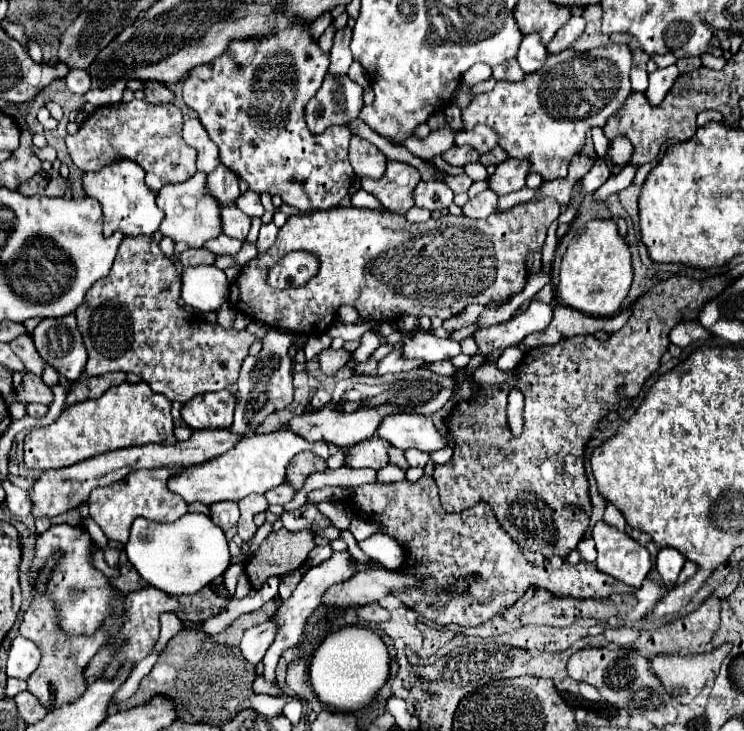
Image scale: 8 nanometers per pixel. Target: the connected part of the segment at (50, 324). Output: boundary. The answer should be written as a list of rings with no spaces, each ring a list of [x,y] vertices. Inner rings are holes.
[[[74,314],[62,318],[44,318],[32,332],[34,346],[42,360],[66,380],[76,380],[84,372],[86,348],[76,328]]]

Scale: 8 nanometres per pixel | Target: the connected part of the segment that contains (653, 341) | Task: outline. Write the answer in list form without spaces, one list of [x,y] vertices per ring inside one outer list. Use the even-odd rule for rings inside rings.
[[[672,276],[660,284],[656,284],[654,288],[650,288],[646,294],[642,294],[634,306],[634,312],[630,316],[630,320],[626,322],[626,326],[622,326],[618,332],[610,334],[610,338],[606,342],[598,342],[594,340],[594,336],[576,336],[572,340],[560,340],[560,344],[552,344],[552,346],[540,346],[540,348],[530,348],[528,352],[524,352],[524,358],[522,362],[512,370],[512,372],[500,372],[500,368],[496,368],[496,364],[480,364],[474,372],[474,382],[478,386],[476,394],[472,400],[466,400],[466,402],[458,402],[454,406],[454,410],[448,414],[446,418],[446,428],[448,432],[452,434],[454,438],[454,454],[452,458],[444,464],[444,466],[434,466],[434,480],[440,488],[440,504],[444,506],[446,512],[462,512],[464,508],[470,508],[474,506],[478,500],[484,500],[492,506],[494,514],[496,514],[496,520],[500,522],[500,526],[514,538],[514,542],[520,546],[520,548],[530,548],[532,552],[540,552],[546,560],[550,560],[552,556],[560,556],[560,558],[566,558],[572,550],[576,550],[578,542],[584,538],[584,532],[588,528],[588,518],[590,518],[590,512],[592,512],[592,504],[590,504],[590,498],[588,498],[588,480],[586,480],[586,472],[584,472],[584,446],[586,442],[590,440],[590,434],[592,430],[596,428],[596,422],[606,416],[610,410],[618,410],[618,408],[624,408],[628,406],[628,402],[640,392],[644,380],[658,370],[660,366],[660,356],[666,352],[670,340],[668,340],[668,334],[670,330],[684,322],[684,314],[686,314],[686,320],[696,320],[698,316],[698,310],[710,300],[714,298],[716,294],[720,294],[724,290],[724,286],[728,284],[728,280],[724,280],[722,276],[712,276],[712,278],[704,278],[702,282],[700,280],[694,280],[694,278],[688,278],[688,276]],[[516,386],[520,388],[520,392],[524,394],[524,400],[526,400],[526,406],[524,406],[524,430],[520,436],[514,436],[510,426],[508,426],[508,418],[506,418],[506,406],[508,406],[508,390]]]

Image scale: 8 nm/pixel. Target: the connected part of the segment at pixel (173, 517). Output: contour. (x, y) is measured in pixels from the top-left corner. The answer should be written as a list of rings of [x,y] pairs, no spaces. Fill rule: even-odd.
[[[170,468],[130,472],[124,480],[120,480],[120,484],[112,484],[108,488],[96,488],[96,492],[92,492],[92,496],[88,498],[92,520],[102,528],[106,538],[118,540],[122,544],[128,542],[130,526],[134,518],[138,516],[154,520],[154,522],[176,522],[180,516],[188,512],[188,504],[166,488],[166,480],[174,472],[176,470],[170,470]]]

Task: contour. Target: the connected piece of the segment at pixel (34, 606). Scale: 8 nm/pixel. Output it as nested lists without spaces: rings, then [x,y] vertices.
[[[50,560],[48,566],[42,570],[42,576],[40,576],[40,580],[36,584],[36,598],[32,600],[32,604],[26,610],[26,614],[22,618],[22,624],[20,624],[20,634],[24,638],[32,640],[40,648],[40,652],[42,652],[40,666],[28,678],[28,692],[34,694],[40,700],[40,704],[46,706],[48,710],[54,710],[54,708],[60,708],[60,706],[64,706],[68,702],[74,702],[74,700],[78,700],[86,692],[86,688],[88,688],[88,682],[84,680],[86,666],[92,660],[92,656],[100,650],[104,640],[112,632],[116,632],[116,628],[120,624],[116,618],[110,618],[110,620],[106,620],[104,628],[96,636],[66,636],[60,630],[60,626],[56,624],[52,604],[42,596],[46,574],[48,574],[48,568],[52,568],[52,566],[54,566],[54,562]]]

